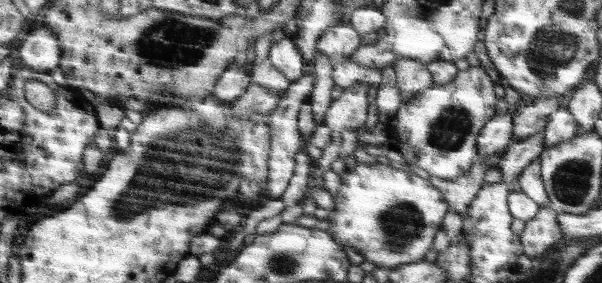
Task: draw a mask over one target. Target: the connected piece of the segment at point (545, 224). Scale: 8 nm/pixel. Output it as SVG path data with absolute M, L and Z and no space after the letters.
M551 204L539 208L534 219L525 223L523 236L524 255L531 259L543 255L547 249L556 243L563 235L556 221L556 212Z

